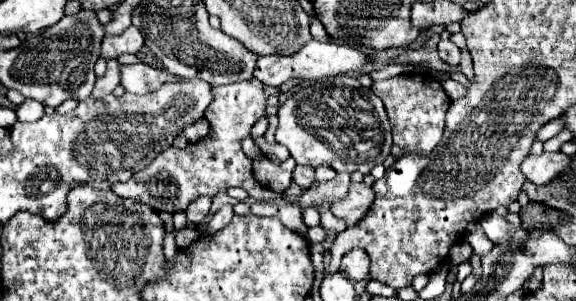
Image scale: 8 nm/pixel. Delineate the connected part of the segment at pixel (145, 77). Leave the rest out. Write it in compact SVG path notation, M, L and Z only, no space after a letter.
M143 62L121 66L121 86L131 94L153 92L165 80L167 80L167 76L161 70L155 70Z

